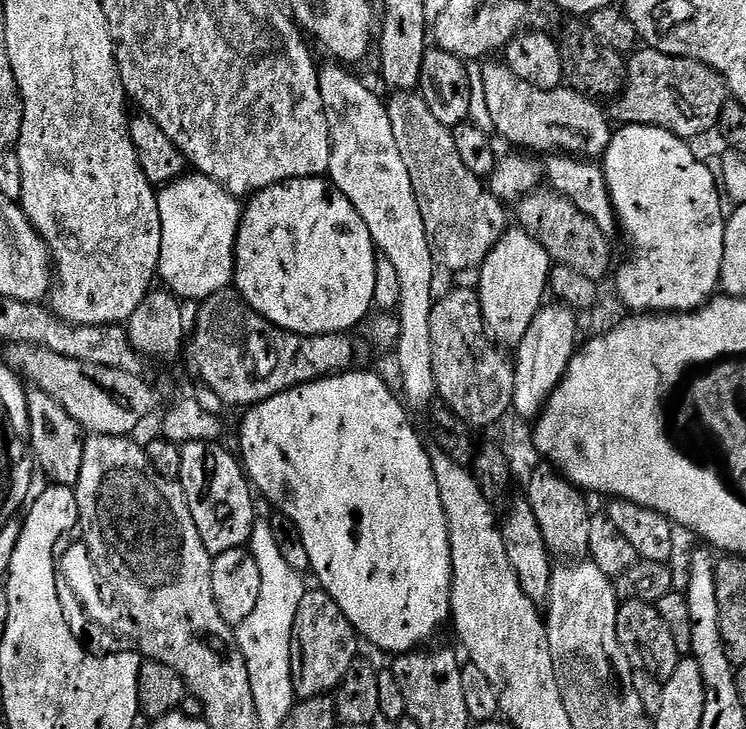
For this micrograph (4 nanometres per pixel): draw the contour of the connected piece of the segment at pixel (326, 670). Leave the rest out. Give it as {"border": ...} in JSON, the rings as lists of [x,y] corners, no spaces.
{"border":[[[305,591],[302,602],[298,602],[298,614],[294,614],[294,626],[292,627],[290,670],[292,671],[294,690],[300,700],[309,700],[315,696],[335,693],[342,682],[342,678],[346,678],[350,666],[356,663],[358,659],[356,651],[359,650],[360,644],[362,645],[361,637],[350,622],[350,618],[346,618],[346,614],[342,614],[342,606],[338,606],[338,602],[334,602],[334,598],[330,598],[328,592],[315,591]]]}

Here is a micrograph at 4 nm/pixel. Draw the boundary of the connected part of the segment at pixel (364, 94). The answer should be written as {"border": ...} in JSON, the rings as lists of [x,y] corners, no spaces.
{"border":[[[336,62],[328,63],[332,64],[326,65],[325,68],[323,65],[319,69],[322,106],[332,143],[328,176],[338,191],[352,203],[354,210],[358,210],[362,222],[366,222],[366,230],[370,230],[377,253],[389,259],[398,274],[401,286],[398,307],[400,333],[394,357],[396,356],[396,364],[400,367],[400,384],[404,387],[402,396],[407,407],[412,410],[424,408],[431,400],[437,399],[434,382],[434,346],[430,343],[430,314],[434,303],[432,287],[436,284],[438,265],[436,259],[432,257],[430,242],[426,238],[426,226],[422,222],[422,210],[418,210],[414,186],[410,186],[410,173],[406,171],[406,162],[402,162],[402,154],[398,154],[398,142],[394,142],[394,129],[390,127],[387,103],[383,99],[379,100],[358,77],[351,76],[348,73],[351,71],[347,67]]]}

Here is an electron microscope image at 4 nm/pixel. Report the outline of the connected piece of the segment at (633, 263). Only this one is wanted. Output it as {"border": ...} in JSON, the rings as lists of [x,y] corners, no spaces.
{"border":[[[629,124],[621,127],[613,135],[608,149],[603,154],[602,167],[604,169],[604,180],[608,184],[608,193],[616,211],[616,219],[622,229],[622,236],[624,232],[629,246],[632,247],[632,253],[629,254],[628,261],[621,268],[619,265],[614,272],[614,277],[616,276],[616,292],[620,295],[621,302],[629,308],[627,311],[632,314],[675,314],[677,312],[695,312],[696,309],[704,307],[709,300],[717,295],[720,288],[726,211],[724,212],[723,206],[720,205],[720,200],[722,201],[721,185],[716,182],[714,175],[710,174],[704,165],[704,161],[691,153],[691,143],[686,140],[679,140],[674,134],[670,134],[661,128]]]}

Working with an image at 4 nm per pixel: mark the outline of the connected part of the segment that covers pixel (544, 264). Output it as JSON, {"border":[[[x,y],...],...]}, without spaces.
{"border":[[[519,226],[509,227],[503,238],[494,246],[494,250],[490,250],[490,254],[479,267],[481,282],[478,295],[484,326],[497,345],[512,350],[522,342],[522,338],[526,338],[530,322],[534,322],[549,295],[549,276],[553,265],[550,254],[546,254],[536,237]]]}

